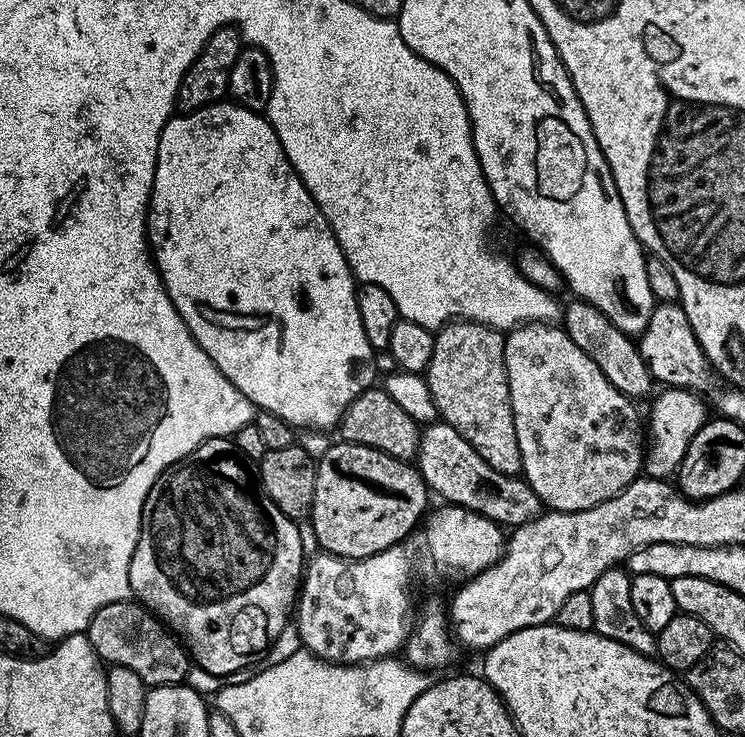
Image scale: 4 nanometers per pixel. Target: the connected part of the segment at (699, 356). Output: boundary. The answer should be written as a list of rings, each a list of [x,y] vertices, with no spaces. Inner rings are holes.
[[[679,302],[657,303],[650,314],[650,322],[639,333],[638,347],[653,381],[660,383],[661,380],[661,385],[687,388],[688,391],[707,398],[710,388],[717,388],[722,382],[720,373],[708,361],[708,355],[702,350],[690,326],[690,318],[686,318],[686,310]]]

